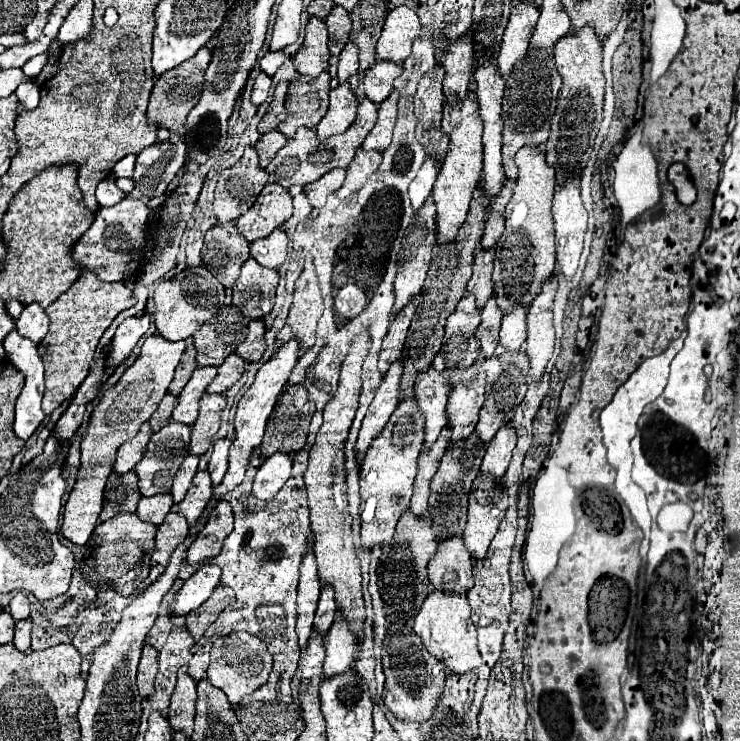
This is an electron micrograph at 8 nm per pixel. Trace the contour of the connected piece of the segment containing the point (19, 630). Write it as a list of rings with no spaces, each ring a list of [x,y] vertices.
[[[23,619],[17,623],[15,627],[15,639],[13,639],[13,645],[19,649],[19,651],[29,651],[29,643],[31,643],[31,619]]]

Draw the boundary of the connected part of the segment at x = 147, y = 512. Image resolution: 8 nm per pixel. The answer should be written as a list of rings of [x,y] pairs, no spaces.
[[[157,493],[151,497],[141,497],[139,507],[137,507],[137,515],[143,521],[149,521],[153,525],[161,525],[165,515],[171,511],[173,499],[169,493]]]

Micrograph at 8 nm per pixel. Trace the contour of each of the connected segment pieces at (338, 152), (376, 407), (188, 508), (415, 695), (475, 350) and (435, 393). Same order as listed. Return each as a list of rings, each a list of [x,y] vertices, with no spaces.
[[[363,99],[359,103],[359,107],[357,107],[357,119],[341,135],[333,135],[327,141],[319,141],[313,129],[301,127],[295,133],[295,137],[289,139],[287,145],[281,147],[277,151],[277,155],[273,157],[273,161],[267,165],[267,173],[271,175],[271,181],[283,185],[285,189],[289,189],[293,185],[305,187],[307,183],[317,181],[321,175],[325,175],[327,171],[331,171],[335,167],[347,167],[353,161],[355,151],[361,147],[361,143],[367,137],[367,133],[373,129],[375,119],[377,119],[377,103],[373,103],[371,99]]]
[[[395,361],[389,371],[385,373],[373,403],[367,409],[367,415],[359,429],[359,439],[355,443],[355,455],[357,459],[365,457],[365,451],[369,449],[369,443],[373,443],[375,435],[381,433],[381,427],[389,421],[389,415],[395,411],[399,403],[399,383],[401,383],[401,361]]]
[[[199,471],[195,475],[193,485],[189,487],[185,499],[177,505],[179,513],[185,515],[189,523],[195,523],[203,515],[203,511],[205,511],[209,499],[211,499],[211,495],[213,495],[211,489],[213,489],[213,485],[211,485],[209,473],[207,471]]]
[[[387,623],[387,631],[389,633],[385,635],[383,645],[383,673],[387,677],[383,701],[397,719],[425,723],[441,701],[441,691],[445,687],[445,665],[425,651],[413,633],[413,623]]]
[[[465,293],[445,325],[445,337],[439,353],[443,355],[447,369],[465,371],[475,363],[479,357],[479,341],[475,339],[479,323],[481,315],[475,307],[475,297]]]
[[[429,367],[423,375],[415,381],[415,397],[419,411],[425,417],[425,441],[423,447],[429,449],[437,437],[439,431],[445,427],[445,403],[447,403],[449,387],[445,385],[445,379]]]

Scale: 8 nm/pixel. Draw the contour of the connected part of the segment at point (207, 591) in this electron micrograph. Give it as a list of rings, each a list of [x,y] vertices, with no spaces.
[[[205,565],[197,573],[193,573],[169,603],[169,613],[183,617],[195,611],[201,603],[205,603],[211,597],[213,589],[219,585],[219,575],[219,567],[215,565]]]

